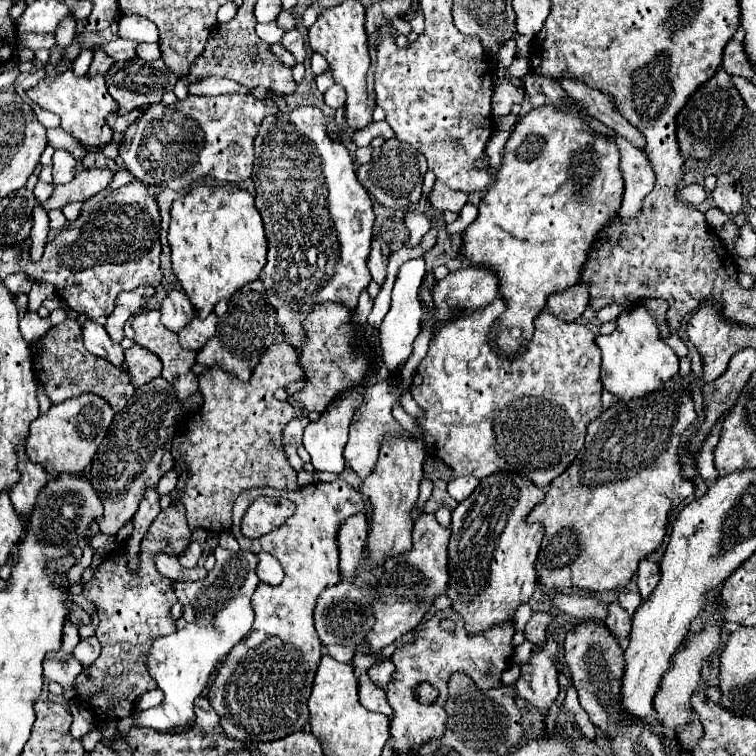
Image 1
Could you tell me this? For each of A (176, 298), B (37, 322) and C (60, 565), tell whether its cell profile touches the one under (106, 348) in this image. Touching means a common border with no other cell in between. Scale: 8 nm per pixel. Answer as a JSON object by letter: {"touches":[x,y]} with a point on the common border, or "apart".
{"A":"apart","B":"apart","C":"apart"}

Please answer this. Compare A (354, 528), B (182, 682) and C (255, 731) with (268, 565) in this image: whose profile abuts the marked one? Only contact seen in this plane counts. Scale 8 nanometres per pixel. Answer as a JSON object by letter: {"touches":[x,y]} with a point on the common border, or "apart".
{"A":"apart","B":{"touches":[256,568]},"C":{"touches":[279,564]}}

